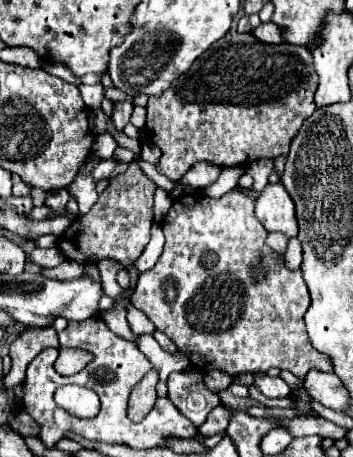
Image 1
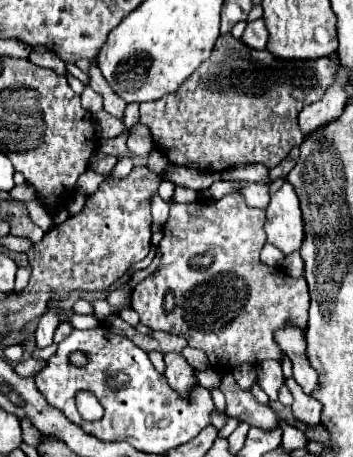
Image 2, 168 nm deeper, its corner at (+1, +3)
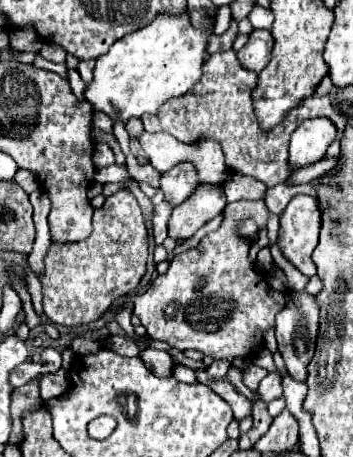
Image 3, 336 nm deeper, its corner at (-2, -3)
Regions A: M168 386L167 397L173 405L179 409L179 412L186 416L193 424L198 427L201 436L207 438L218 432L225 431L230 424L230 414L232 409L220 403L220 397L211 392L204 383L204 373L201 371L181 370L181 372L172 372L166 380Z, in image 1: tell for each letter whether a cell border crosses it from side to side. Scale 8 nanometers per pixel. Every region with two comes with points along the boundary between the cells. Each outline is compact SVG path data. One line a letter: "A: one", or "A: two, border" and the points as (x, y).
A: two, border (220, 404), (206, 416), (198, 427)

